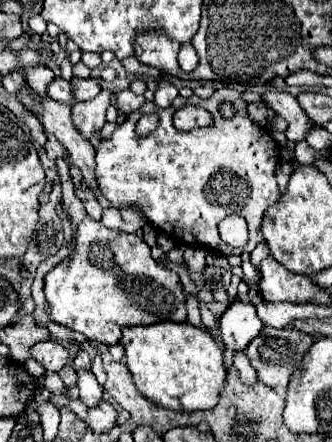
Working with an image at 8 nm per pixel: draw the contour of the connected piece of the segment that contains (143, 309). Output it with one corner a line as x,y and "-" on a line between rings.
55,160
55,164
63,184
63,210
69,216
73,238
69,240
69,256
45,274
43,290
49,302
51,320
65,324
105,346
119,342
123,326
155,324
163,320
185,322
185,292
179,276
173,270
157,266
151,258
151,248
143,242
143,238
109,230
101,222
91,220
83,202
73,192
69,164
65,160

